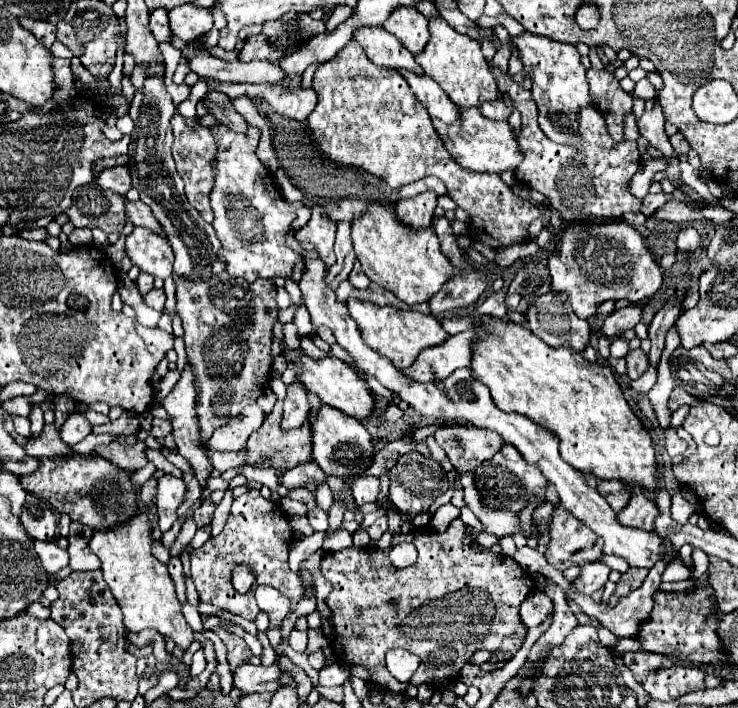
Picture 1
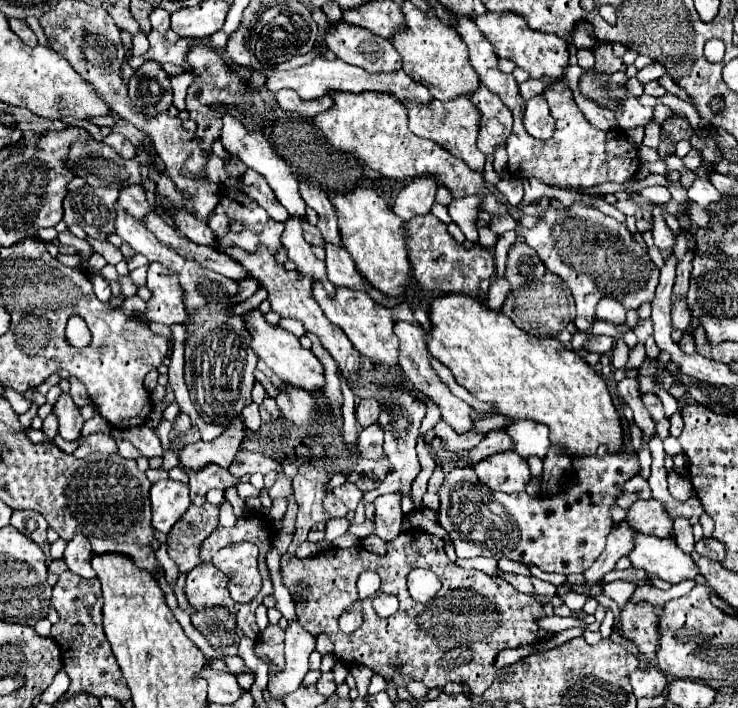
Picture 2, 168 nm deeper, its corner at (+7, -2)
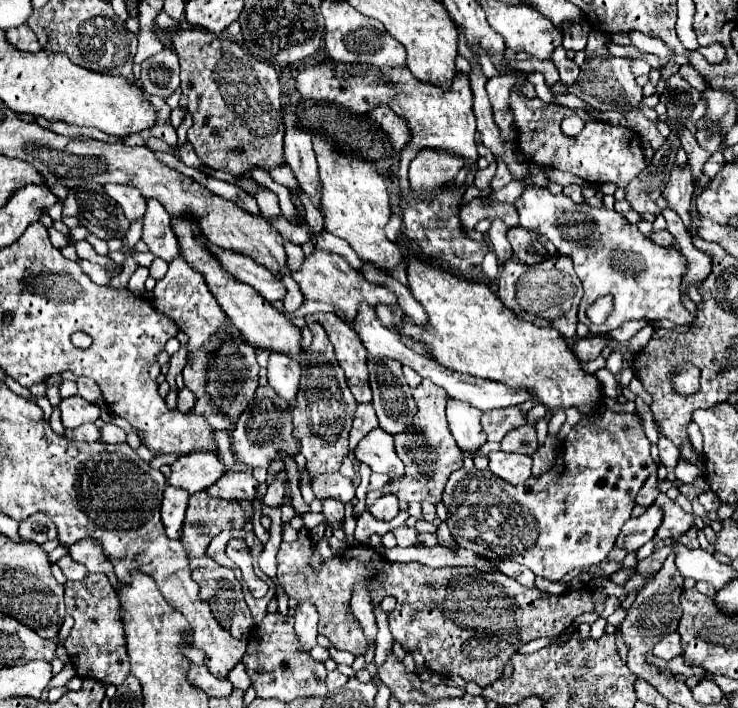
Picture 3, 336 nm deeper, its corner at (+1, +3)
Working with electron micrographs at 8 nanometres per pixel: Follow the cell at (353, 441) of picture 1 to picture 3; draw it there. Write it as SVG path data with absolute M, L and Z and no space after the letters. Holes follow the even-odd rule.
M271 351L269 363L267 363L269 385L289 403L295 403L295 395L299 389L299 377L301 377L301 367L295 359L291 359L285 353Z

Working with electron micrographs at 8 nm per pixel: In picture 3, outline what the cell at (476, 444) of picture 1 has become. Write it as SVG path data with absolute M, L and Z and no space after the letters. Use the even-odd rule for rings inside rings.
M523 425L515 431L509 431L501 441L501 449L507 453L533 455L537 447L539 447L539 441L537 441L537 433L533 425Z

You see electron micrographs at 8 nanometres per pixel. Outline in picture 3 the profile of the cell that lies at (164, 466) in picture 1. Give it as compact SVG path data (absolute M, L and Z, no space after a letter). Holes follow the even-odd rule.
M105 423L101 427L101 439L99 441L103 441L103 443L123 443L125 441L125 431L119 429L113 423Z

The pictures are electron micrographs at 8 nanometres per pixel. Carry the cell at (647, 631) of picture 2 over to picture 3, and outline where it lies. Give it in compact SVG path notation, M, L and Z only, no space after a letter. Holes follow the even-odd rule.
M677 633L673 635L667 635L663 641L659 641L655 645L655 655L669 661L669 659L675 659L675 657L681 657L683 653L683 647L681 647L681 637Z

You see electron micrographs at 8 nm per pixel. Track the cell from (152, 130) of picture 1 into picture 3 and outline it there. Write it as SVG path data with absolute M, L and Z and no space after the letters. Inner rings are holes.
M165 47L161 53L149 57L141 65L141 85L147 93L169 97L179 89L179 61L171 47Z

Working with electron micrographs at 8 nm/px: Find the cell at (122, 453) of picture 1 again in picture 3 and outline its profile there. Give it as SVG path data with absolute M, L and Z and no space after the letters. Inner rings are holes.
M87 423L69 431L65 429L65 437L73 441L99 441L99 427L95 427L93 423Z

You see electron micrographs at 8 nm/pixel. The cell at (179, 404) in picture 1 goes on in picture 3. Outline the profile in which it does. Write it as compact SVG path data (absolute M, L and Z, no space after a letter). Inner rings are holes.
M227 471L221 475L221 479L217 479L217 483L207 489L211 491L211 495L219 495L223 499L233 499L233 501L247 501L251 503L257 495L257 487L259 481L253 479L253 475L249 473L233 473Z

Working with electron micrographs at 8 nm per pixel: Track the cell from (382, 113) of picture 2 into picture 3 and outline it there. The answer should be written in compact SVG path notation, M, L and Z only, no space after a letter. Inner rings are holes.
M375 107L375 111L371 111L369 117L373 121L377 121L379 127L389 135L393 149L403 151L403 147L411 135L407 129L407 123L403 123L403 119L395 119L395 115L391 115L391 111L387 111L387 107Z

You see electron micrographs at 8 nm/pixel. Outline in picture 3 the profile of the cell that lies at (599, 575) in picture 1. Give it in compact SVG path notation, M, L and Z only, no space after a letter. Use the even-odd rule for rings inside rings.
M651 505L641 517L637 517L637 519L631 517L623 525L619 539L617 539L617 547L625 547L627 551L637 551L647 541L653 539L661 521L663 521L663 509L657 505Z

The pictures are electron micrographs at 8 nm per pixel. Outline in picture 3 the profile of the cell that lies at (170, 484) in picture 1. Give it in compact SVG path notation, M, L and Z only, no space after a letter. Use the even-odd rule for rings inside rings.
M167 485L161 505L161 519L167 529L169 539L179 539L183 533L183 519L187 509L187 491L179 491L171 485Z

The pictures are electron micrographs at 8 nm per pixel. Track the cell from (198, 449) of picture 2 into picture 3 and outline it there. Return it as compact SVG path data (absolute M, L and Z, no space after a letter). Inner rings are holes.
M191 453L179 457L171 465L169 483L177 489L185 489L189 495L199 493L207 487L211 487L225 471L225 465L221 459L215 459L215 455L203 455L203 453Z

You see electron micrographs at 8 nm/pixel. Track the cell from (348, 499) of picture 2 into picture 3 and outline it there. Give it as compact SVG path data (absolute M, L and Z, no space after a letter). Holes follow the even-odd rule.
M341 473L331 475L319 475L311 479L311 487L315 493L315 499L337 499L341 503L349 503L355 499L355 483Z

